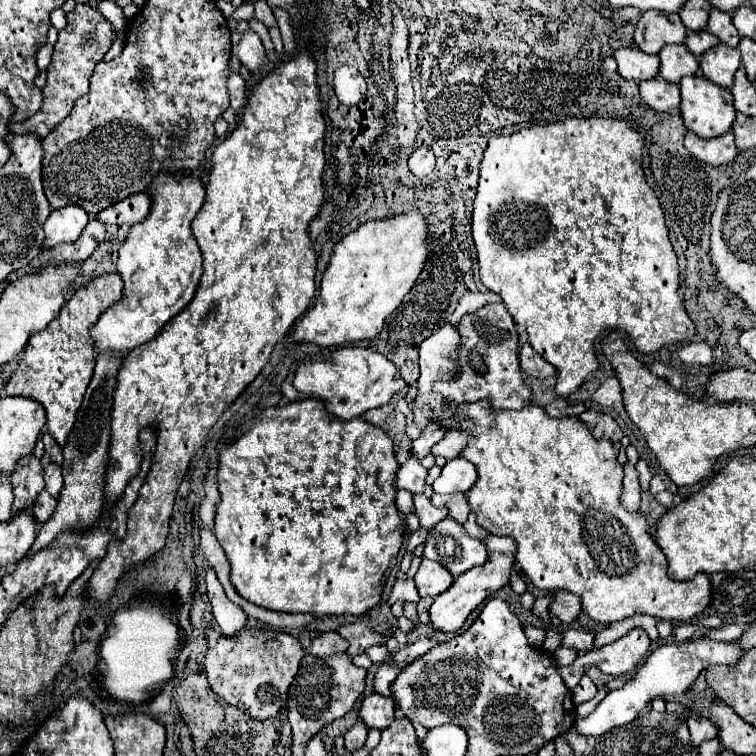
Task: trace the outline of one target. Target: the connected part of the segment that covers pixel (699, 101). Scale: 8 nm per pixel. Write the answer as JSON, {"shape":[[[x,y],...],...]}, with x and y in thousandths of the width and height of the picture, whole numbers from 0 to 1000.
{"shape":[[[914,99],[901,104],[901,155],[906,160],[906,168],[917,176],[922,176],[930,184],[951,181],[954,176],[962,176],[967,171],[967,163],[972,160],[972,142],[970,142],[970,126],[964,118],[946,112],[930,99]]]}

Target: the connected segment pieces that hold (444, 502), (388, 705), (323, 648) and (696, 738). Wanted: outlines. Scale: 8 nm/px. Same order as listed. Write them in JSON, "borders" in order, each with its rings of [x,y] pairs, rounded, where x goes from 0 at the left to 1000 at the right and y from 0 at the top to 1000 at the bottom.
{"borders":[[[[597,652],[597,655],[573,655],[570,665],[575,671],[591,671],[594,673],[594,681],[604,689],[604,692],[615,692],[618,689],[618,681],[620,681],[620,665],[618,665],[618,657],[612,652]]],[[[493,917],[480,925],[475,943],[483,959],[496,964],[509,964],[520,954],[520,940],[522,940],[522,927],[517,922]]],[[[430,835],[419,845],[414,845],[414,851],[409,856],[409,864],[419,866],[419,869],[435,869],[440,864],[459,861],[459,853],[462,851],[446,835]]],[[[911,943],[909,959],[914,970],[914,985],[919,988],[925,988],[930,980],[948,975],[948,962],[935,948],[927,948],[925,943]]]]}

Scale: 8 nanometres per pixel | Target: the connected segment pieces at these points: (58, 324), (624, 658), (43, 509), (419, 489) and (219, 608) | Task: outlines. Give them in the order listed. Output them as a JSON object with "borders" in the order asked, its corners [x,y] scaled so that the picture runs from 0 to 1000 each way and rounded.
{"borders":[[[[139,361],[112,380],[102,382],[97,393],[83,403],[78,417],[57,435],[38,446],[33,472],[7,509],[9,522],[38,525],[52,530],[62,544],[62,567],[78,591],[86,589],[91,570],[97,567],[99,549],[107,538],[112,515],[120,504],[123,485],[128,478],[128,464],[118,435],[131,422],[131,417],[152,403],[163,393],[163,372],[155,361]]],[[[835,832],[827,843],[795,856],[795,858],[784,858],[779,864],[769,864],[758,880],[745,882],[734,874],[737,888],[745,893],[745,901],[753,911],[761,911],[771,885],[782,882],[782,880],[792,880],[792,885],[803,893],[824,893],[829,888],[837,888],[840,880],[856,866],[858,861],[858,843],[851,832]]],[[[57,647],[57,649],[52,652],[44,673],[41,673],[46,689],[49,689],[52,694],[57,694],[57,692],[70,681],[73,668],[75,668],[75,663],[70,663],[70,657],[65,657],[65,652],[60,652],[60,647]]],[[[541,607],[525,623],[525,647],[536,647],[541,652],[560,652],[562,647],[565,620],[554,612],[554,607]]],[[[274,753],[271,761],[274,769],[274,787],[276,795],[282,800],[282,813],[287,819],[287,827],[292,832],[295,840],[311,840],[313,835],[319,835],[327,827],[327,811],[319,808],[311,798],[306,798],[292,776],[292,771],[284,766],[282,753]]]]}

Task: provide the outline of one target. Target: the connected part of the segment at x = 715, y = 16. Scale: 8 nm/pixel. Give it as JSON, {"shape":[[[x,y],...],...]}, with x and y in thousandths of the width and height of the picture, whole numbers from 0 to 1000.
{"shape":[[[940,12],[940,20],[938,20],[938,33],[935,38],[951,49],[954,57],[964,60],[964,62],[975,62],[978,60],[978,44],[970,33],[970,25],[964,17],[956,17],[951,12]]]}

